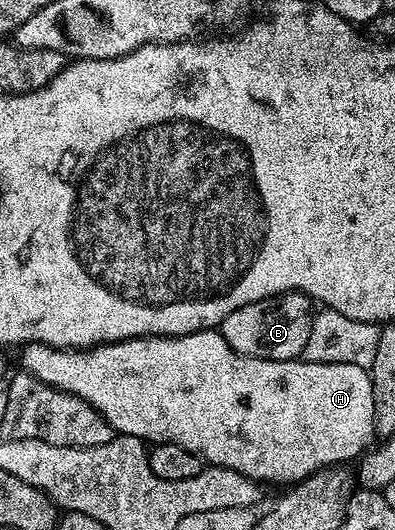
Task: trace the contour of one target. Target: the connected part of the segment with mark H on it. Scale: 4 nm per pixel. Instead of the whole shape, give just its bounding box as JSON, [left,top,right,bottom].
[21,328,377,487]

